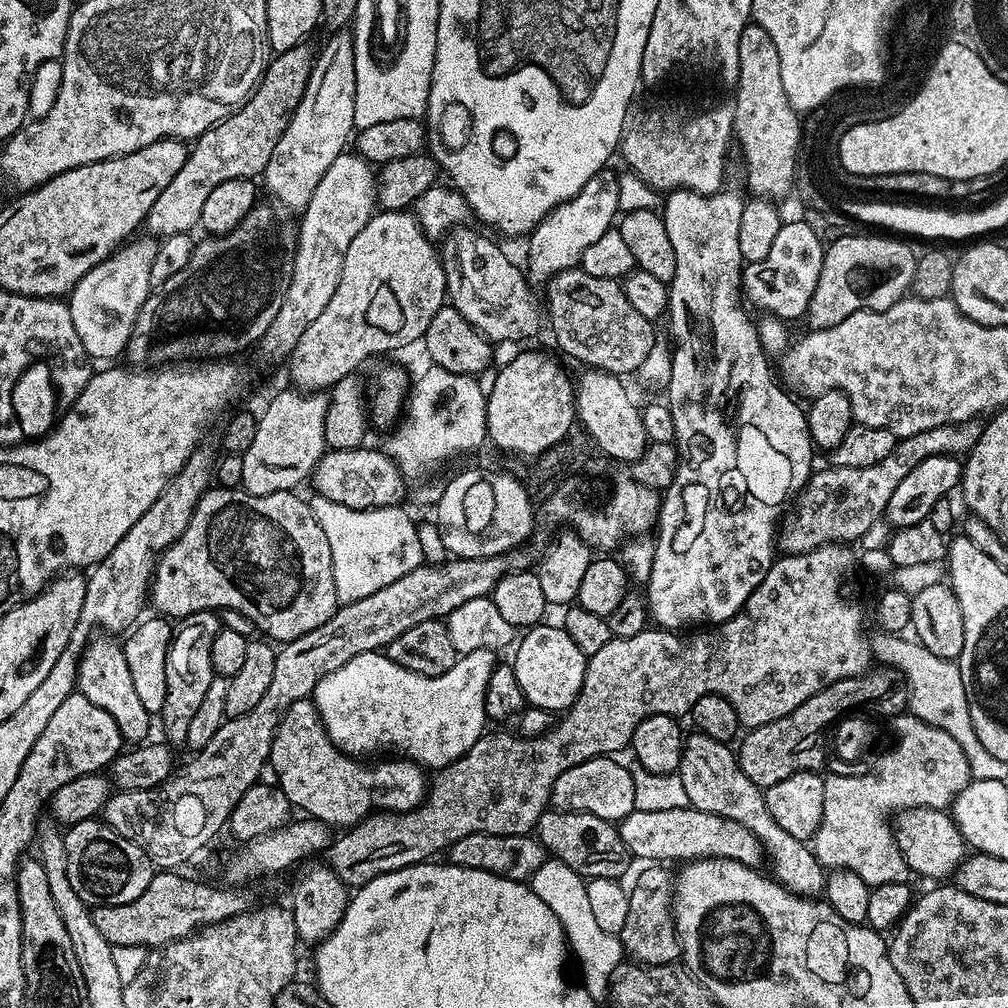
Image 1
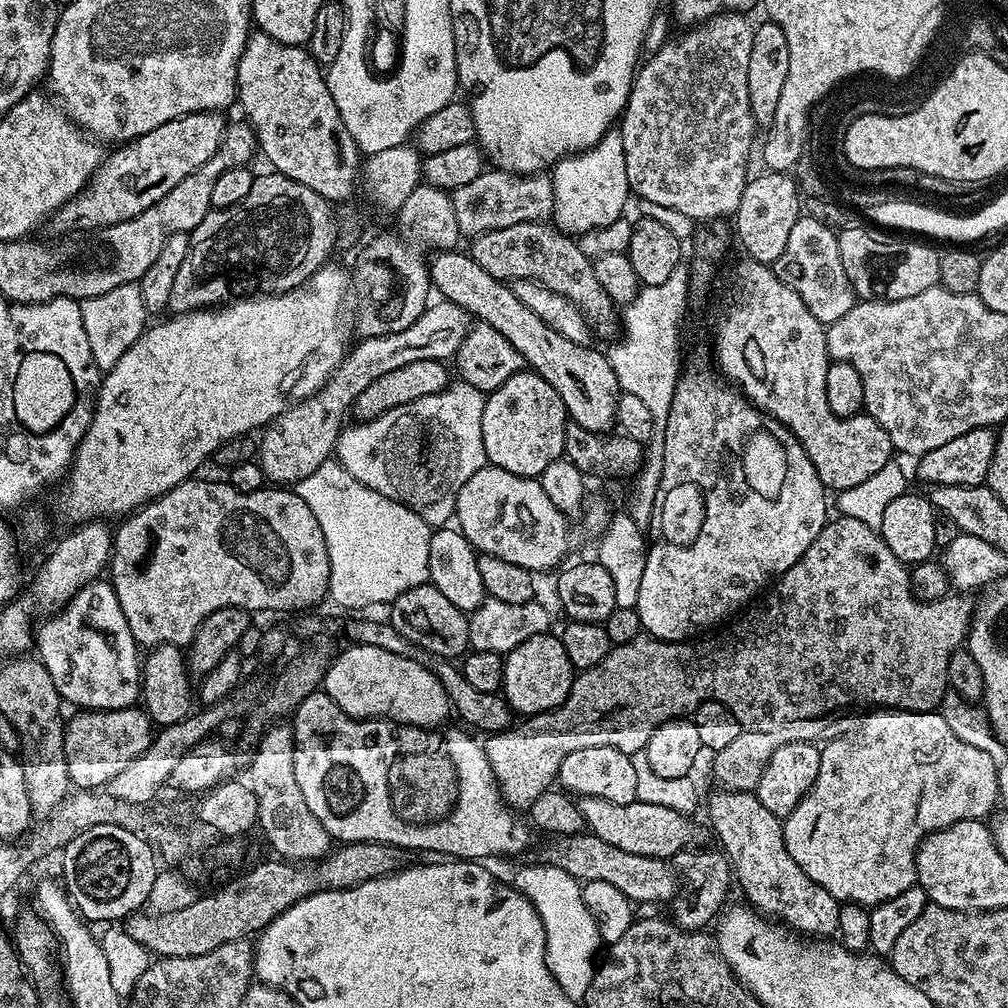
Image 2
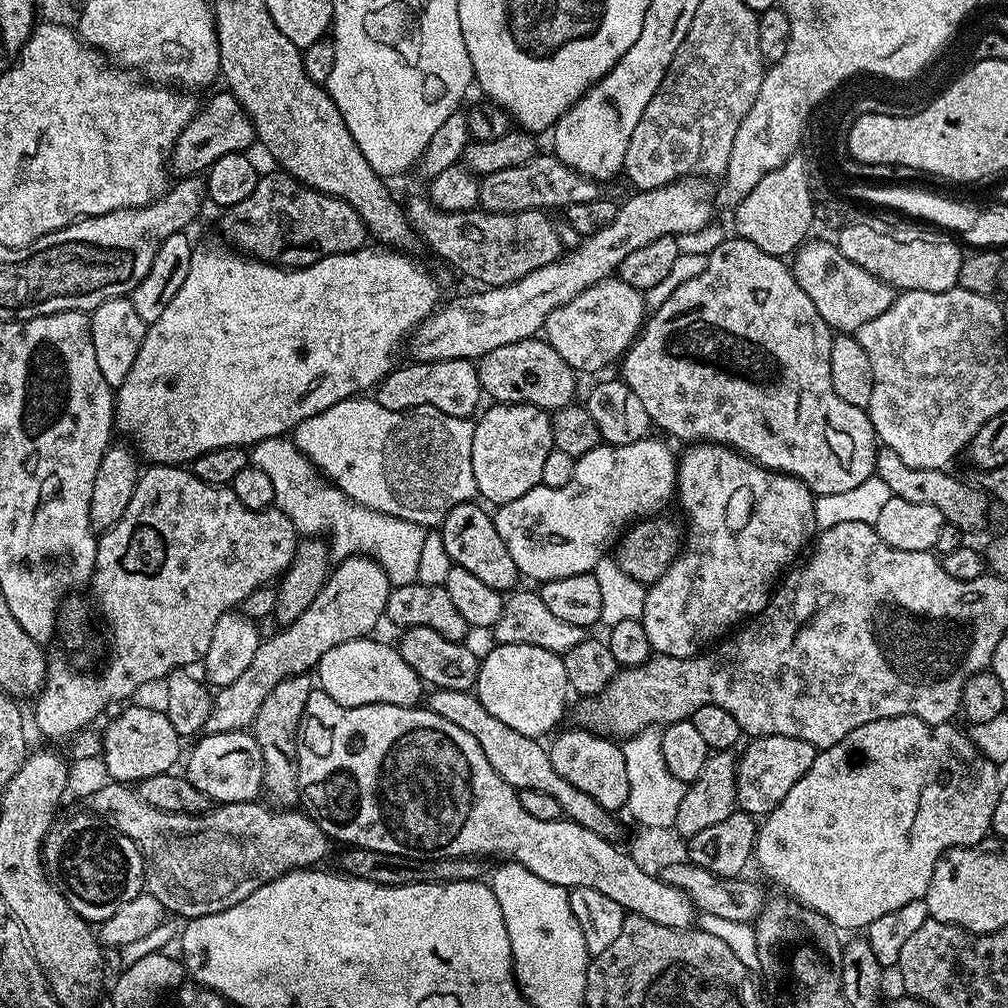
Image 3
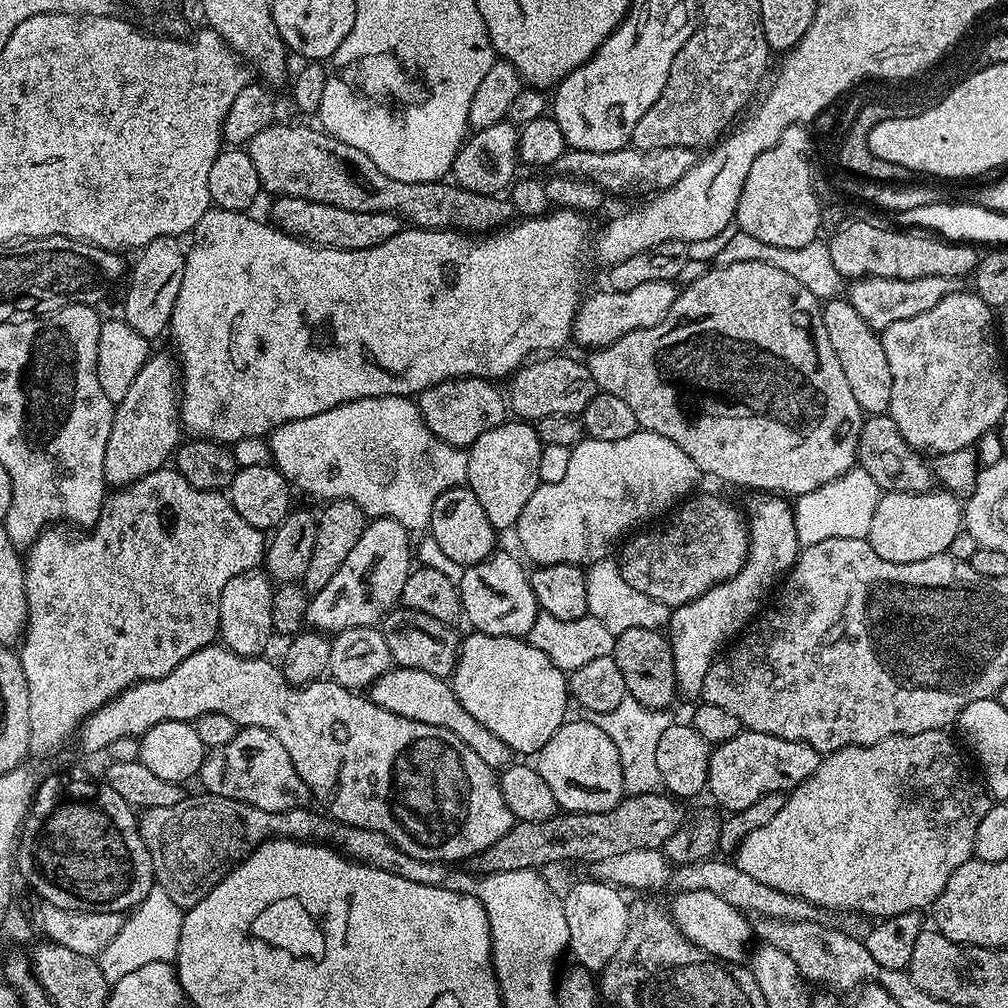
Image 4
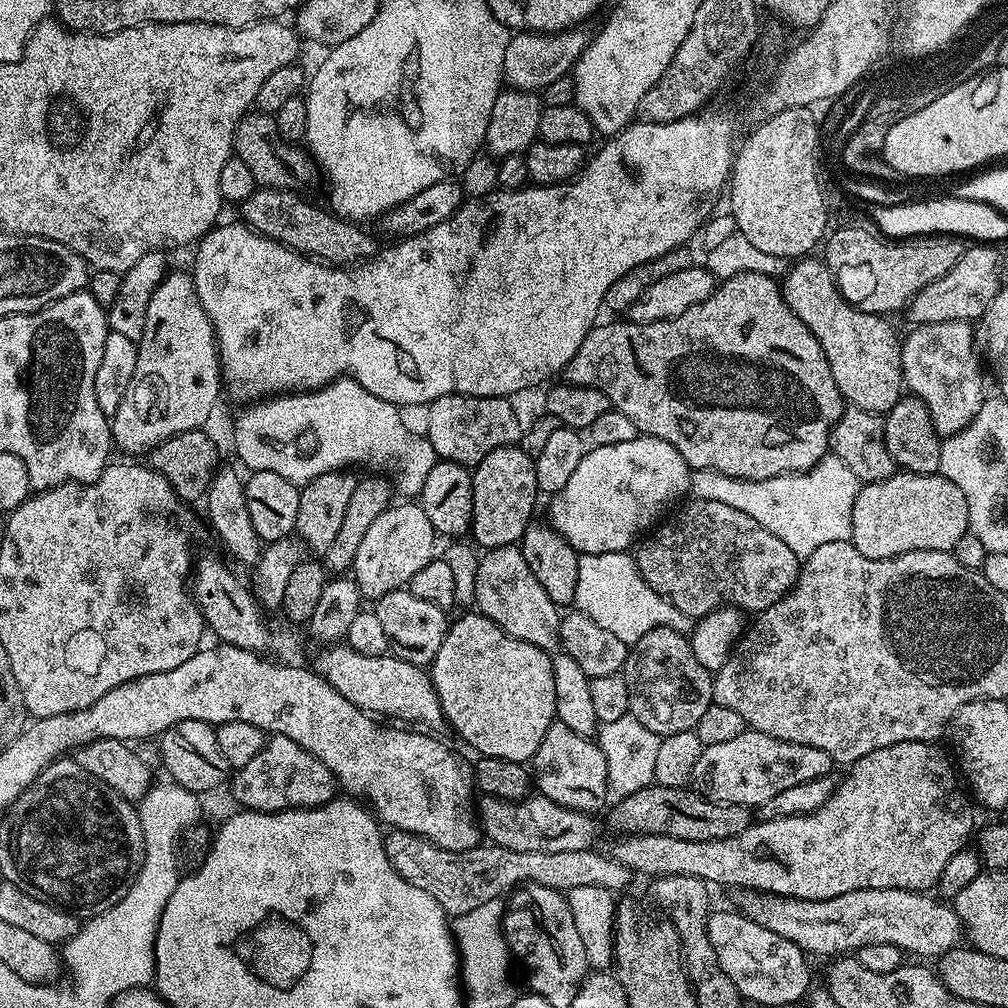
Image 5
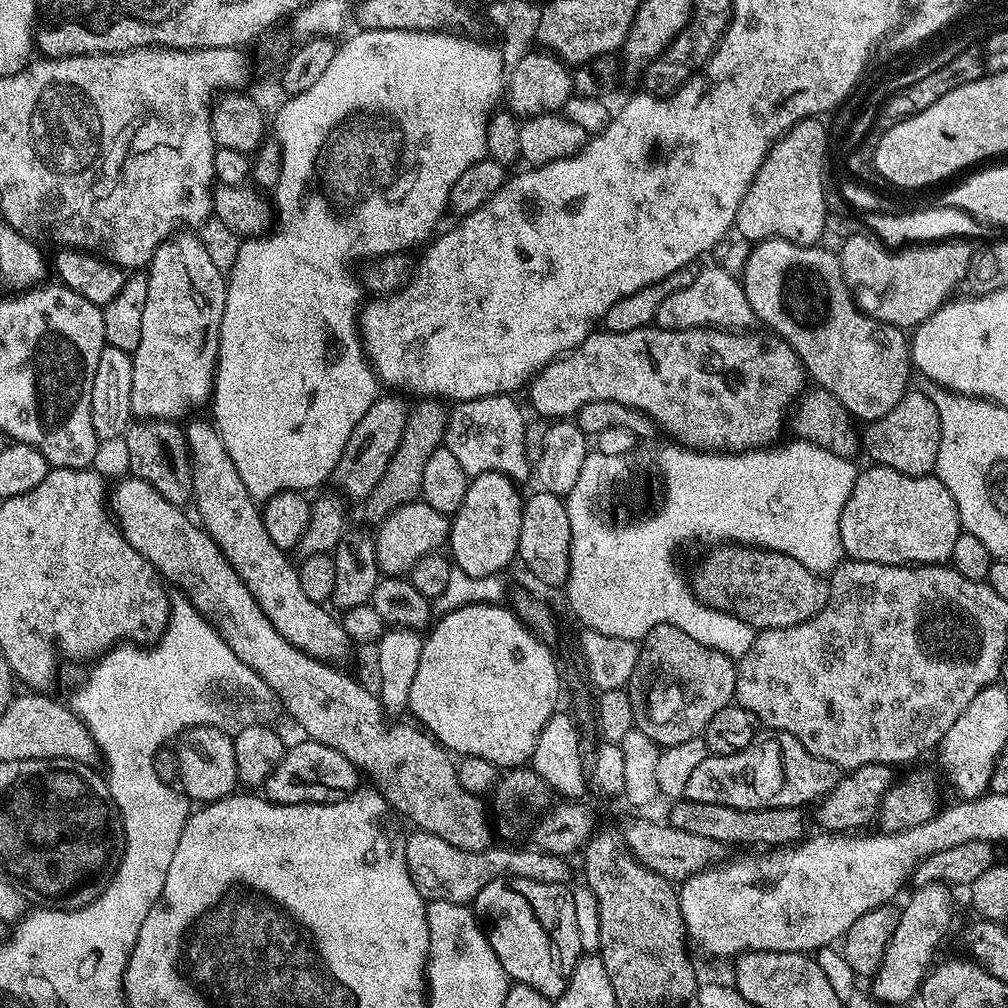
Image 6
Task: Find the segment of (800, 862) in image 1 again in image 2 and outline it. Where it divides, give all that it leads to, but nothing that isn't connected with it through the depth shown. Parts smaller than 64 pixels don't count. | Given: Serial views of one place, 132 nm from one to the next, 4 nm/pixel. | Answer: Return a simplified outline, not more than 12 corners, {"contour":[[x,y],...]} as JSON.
{"contour":[[716,790],[708,816],[743,899],[828,938],[841,901],[786,850],[781,817]]}

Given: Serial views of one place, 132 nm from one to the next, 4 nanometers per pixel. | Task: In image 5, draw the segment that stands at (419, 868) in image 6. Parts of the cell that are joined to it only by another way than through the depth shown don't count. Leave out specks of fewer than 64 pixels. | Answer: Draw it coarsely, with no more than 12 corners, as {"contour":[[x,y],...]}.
{"contour":[[384,837],[386,858],[452,918],[525,884],[620,892],[595,847],[519,852]]}

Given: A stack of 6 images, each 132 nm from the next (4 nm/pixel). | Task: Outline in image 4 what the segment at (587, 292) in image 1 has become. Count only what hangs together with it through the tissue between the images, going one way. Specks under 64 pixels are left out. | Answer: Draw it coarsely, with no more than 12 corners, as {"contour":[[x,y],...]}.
{"contour":[[271,124],[246,151],[261,189],[413,228],[487,234],[511,199],[398,182],[316,126]]}

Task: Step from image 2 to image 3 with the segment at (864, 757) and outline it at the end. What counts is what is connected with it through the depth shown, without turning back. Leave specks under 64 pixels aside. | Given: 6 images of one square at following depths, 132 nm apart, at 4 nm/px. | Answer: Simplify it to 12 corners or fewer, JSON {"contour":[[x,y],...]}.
{"contour":[[866,722],[754,860],[838,930],[985,843],[1001,769],[955,723]]}

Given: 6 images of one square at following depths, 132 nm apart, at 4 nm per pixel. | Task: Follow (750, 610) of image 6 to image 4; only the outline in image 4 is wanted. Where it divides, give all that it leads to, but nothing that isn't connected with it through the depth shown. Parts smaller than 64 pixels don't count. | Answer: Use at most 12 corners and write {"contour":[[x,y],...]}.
{"contour":[[708,492],[629,535],[622,578],[670,610],[738,574],[745,517]]}

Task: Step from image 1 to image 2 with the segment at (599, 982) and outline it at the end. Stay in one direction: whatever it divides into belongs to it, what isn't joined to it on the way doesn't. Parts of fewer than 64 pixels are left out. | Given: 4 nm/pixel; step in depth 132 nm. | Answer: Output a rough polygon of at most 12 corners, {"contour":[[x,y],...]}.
{"contour":[[547,862],[514,887],[546,934],[549,970],[583,1002],[602,952],[581,881]]}

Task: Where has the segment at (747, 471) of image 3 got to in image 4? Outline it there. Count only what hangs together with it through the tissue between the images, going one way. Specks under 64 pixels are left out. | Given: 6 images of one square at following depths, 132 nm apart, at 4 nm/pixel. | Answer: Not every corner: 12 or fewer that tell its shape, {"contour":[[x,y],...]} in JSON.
{"contour":[[760,494],[746,511],[742,570],[671,609],[676,690],[765,607],[802,545],[793,505]]}

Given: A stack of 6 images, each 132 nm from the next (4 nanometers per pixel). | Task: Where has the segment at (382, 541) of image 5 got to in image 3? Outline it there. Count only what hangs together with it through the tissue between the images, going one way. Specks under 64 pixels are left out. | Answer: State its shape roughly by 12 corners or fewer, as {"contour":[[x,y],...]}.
{"contour":[[370,556],[331,569],[306,614],[213,695],[204,732],[247,729],[278,682],[371,637],[393,587]]}

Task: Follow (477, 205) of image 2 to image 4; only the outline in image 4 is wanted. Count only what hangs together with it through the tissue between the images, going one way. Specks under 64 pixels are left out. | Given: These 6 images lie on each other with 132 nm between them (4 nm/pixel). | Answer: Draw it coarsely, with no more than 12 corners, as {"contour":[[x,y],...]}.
{"contour":[[569,148],[557,173],[605,193],[669,188],[698,159],[695,148]]}

